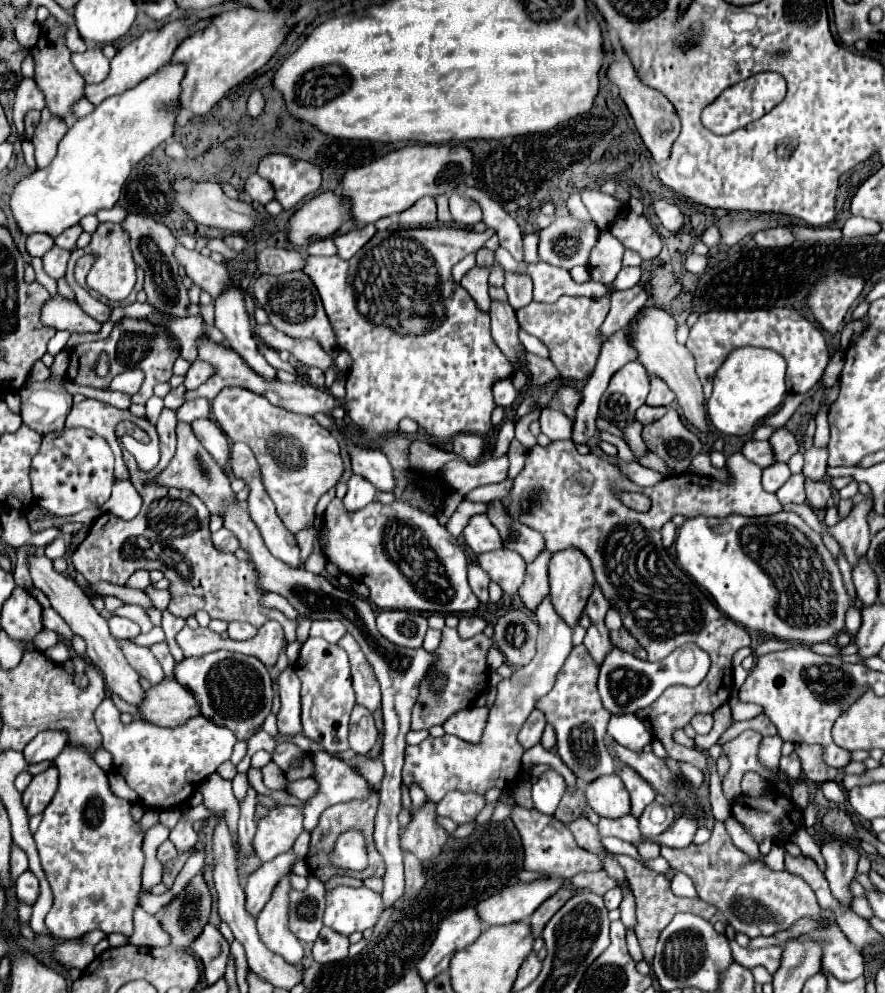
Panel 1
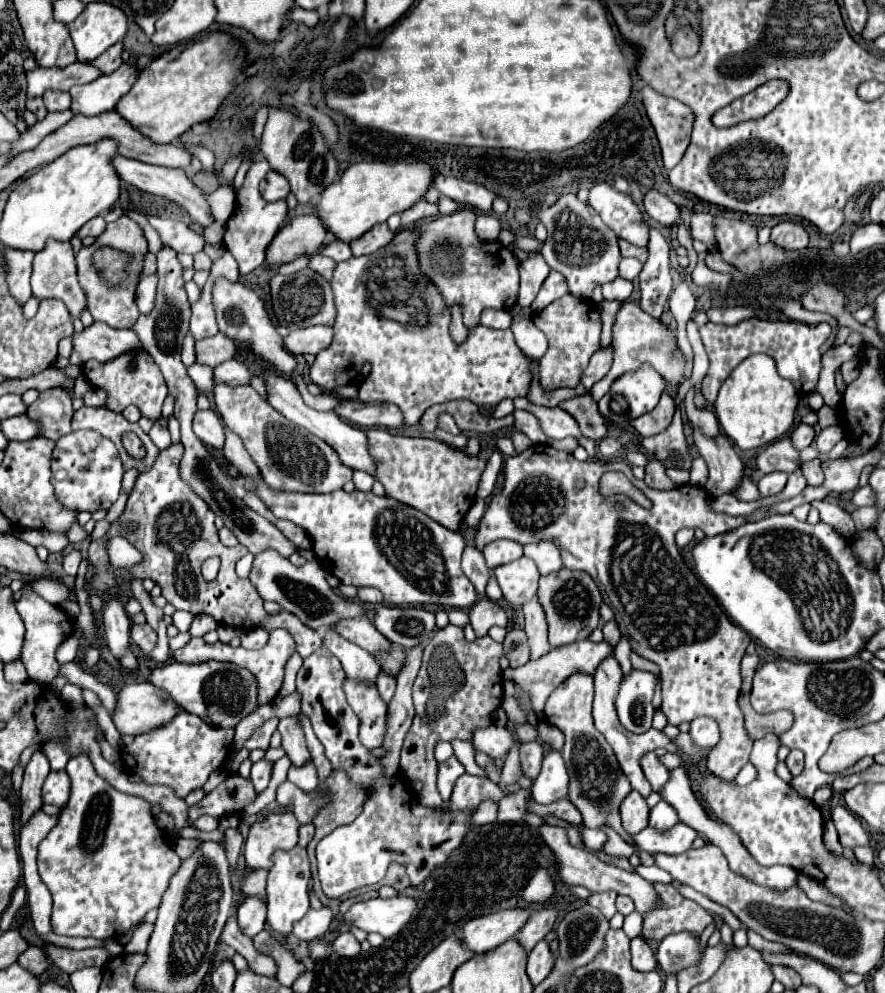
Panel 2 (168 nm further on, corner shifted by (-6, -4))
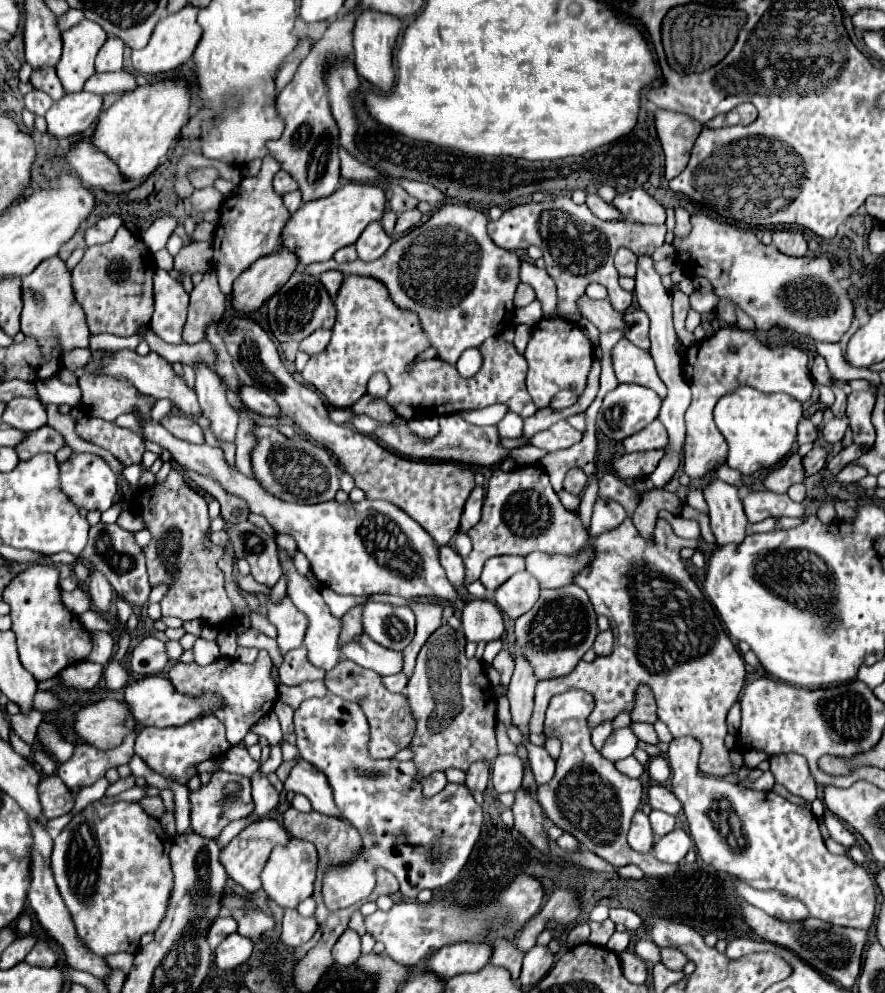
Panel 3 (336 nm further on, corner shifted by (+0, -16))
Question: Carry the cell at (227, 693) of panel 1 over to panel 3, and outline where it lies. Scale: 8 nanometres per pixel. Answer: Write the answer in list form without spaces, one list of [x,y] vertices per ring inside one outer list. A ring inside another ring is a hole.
[[[147,676],[143,680],[137,680],[129,686],[125,686],[125,702],[131,708],[133,718],[141,726],[157,726],[157,728],[183,726],[193,718],[205,716],[207,708],[211,708],[211,704],[215,704],[215,700],[211,700],[211,696],[203,696],[203,700],[191,700],[189,696],[175,692],[173,684],[165,676]]]

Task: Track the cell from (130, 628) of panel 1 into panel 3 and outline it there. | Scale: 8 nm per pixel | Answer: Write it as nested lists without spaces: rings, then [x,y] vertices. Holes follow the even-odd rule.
[[[145,638],[137,644],[137,648],[133,650],[131,656],[131,668],[137,674],[143,676],[151,676],[151,674],[159,674],[165,664],[169,662],[165,644],[157,638]]]

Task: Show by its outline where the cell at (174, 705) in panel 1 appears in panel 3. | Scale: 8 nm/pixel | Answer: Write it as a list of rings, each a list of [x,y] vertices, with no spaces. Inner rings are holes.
[[[105,698],[83,706],[75,714],[75,732],[87,744],[95,744],[99,750],[109,750],[121,744],[121,740],[133,730],[135,718],[129,714],[127,704]]]

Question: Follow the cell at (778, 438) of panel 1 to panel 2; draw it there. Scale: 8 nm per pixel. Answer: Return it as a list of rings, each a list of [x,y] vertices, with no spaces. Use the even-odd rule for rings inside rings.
[[[799,424],[793,432],[791,432],[791,442],[793,442],[793,448],[797,448],[797,450],[803,450],[803,448],[807,448],[811,442],[813,442],[813,438],[815,438],[815,428],[813,426],[807,426],[807,424]]]

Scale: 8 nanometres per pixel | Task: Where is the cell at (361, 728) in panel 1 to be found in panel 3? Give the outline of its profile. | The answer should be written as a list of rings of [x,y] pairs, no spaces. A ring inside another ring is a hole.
[[[341,660],[335,668],[331,668],[325,674],[325,686],[329,688],[329,692],[357,702],[371,726],[371,742],[369,742],[369,752],[375,758],[393,758],[399,750],[407,748],[415,736],[415,718],[411,712],[411,706],[407,702],[405,694],[393,694],[389,692],[383,682],[381,676],[377,672],[371,672],[367,668],[361,668],[359,664],[351,662],[351,660]]]

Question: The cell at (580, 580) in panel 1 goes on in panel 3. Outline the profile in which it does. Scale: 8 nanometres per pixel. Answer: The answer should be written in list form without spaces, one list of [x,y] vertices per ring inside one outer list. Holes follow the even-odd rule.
[[[571,584],[557,590],[543,590],[535,606],[515,620],[515,648],[531,664],[537,680],[561,678],[575,670],[597,636],[597,614],[583,592]]]

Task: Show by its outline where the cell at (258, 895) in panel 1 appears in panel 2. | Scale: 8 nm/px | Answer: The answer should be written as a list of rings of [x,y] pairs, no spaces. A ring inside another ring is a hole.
[[[247,896],[237,910],[237,922],[239,928],[247,936],[255,936],[265,928],[265,900],[259,896]]]

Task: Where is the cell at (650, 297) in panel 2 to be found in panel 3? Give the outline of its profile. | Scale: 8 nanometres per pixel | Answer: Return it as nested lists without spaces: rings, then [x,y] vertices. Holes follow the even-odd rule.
[[[639,310],[637,314],[623,314],[627,324],[627,340],[649,352],[649,318]]]

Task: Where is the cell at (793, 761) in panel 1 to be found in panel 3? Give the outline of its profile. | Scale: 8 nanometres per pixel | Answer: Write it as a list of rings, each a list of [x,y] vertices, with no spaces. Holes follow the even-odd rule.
[[[789,752],[769,758],[771,772],[779,784],[783,784],[791,794],[803,798],[805,802],[813,802],[817,798],[817,786],[809,772],[809,764],[803,756]]]

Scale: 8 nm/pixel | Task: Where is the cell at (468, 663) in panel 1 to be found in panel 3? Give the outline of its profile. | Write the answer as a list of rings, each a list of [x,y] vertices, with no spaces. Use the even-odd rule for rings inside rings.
[[[441,626],[423,644],[415,672],[407,684],[407,698],[415,712],[417,732],[411,742],[419,778],[435,770],[459,768],[467,770],[475,760],[493,760],[497,756],[495,742],[495,692],[483,674],[481,658],[465,656],[465,634],[451,626]]]

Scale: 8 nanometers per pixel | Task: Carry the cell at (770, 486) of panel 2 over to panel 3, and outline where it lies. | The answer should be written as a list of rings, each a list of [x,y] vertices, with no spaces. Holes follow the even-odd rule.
[[[747,492],[743,494],[743,508],[749,522],[761,522],[765,518],[781,518],[781,516],[803,516],[803,504],[795,504],[787,494],[775,492]]]

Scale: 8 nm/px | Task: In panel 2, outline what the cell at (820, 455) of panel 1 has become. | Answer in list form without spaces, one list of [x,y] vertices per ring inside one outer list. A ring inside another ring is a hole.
[[[829,426],[829,428],[821,430],[821,434],[819,434],[817,440],[815,440],[815,446],[817,446],[817,450],[819,450],[821,454],[827,454],[827,452],[833,450],[833,446],[835,446],[839,440],[843,440],[843,430],[841,430],[841,426]]]

